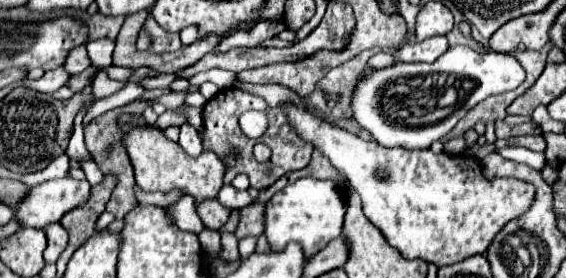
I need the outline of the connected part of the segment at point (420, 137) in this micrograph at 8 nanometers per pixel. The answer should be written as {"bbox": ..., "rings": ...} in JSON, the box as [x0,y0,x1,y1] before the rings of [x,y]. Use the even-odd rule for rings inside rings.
{"bbox":[351,45,525,149],"rings":[[[465,45],[449,47],[435,63],[403,63],[397,61],[385,69],[369,69],[365,71],[351,93],[351,109],[359,127],[367,129],[381,145],[385,147],[403,147],[403,149],[429,149],[429,145],[437,139],[443,139],[463,117],[475,107],[479,101],[515,89],[523,83],[525,71],[519,61],[507,53],[479,53]],[[447,109],[449,115],[437,119],[435,111]]]}

